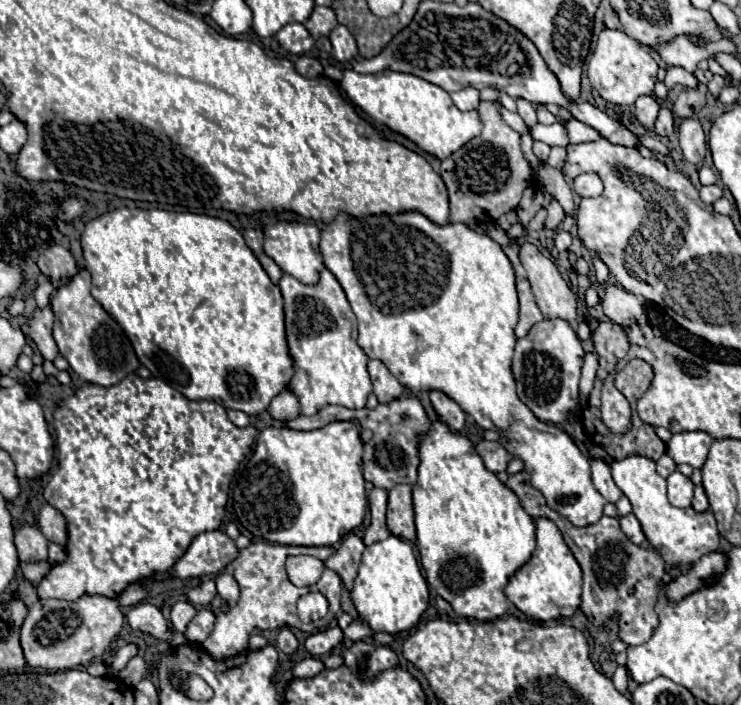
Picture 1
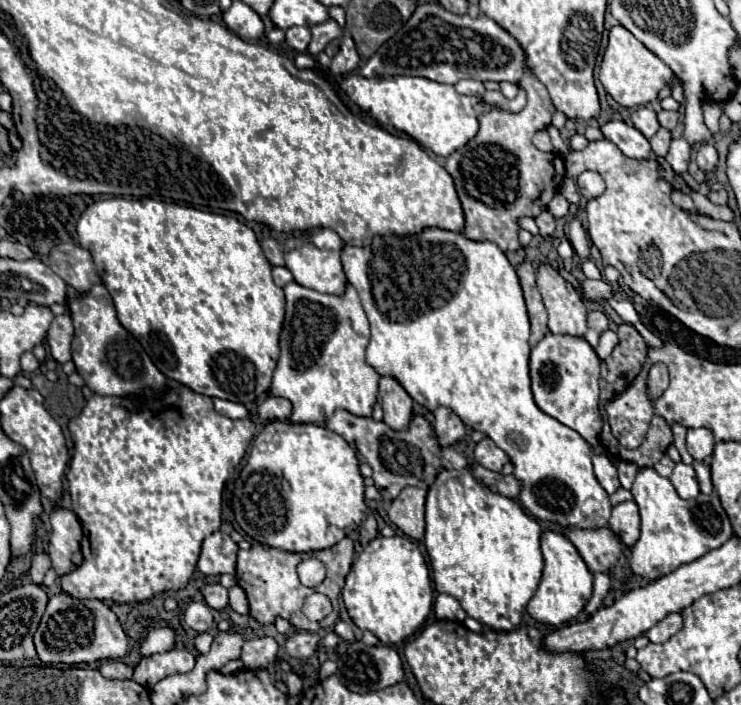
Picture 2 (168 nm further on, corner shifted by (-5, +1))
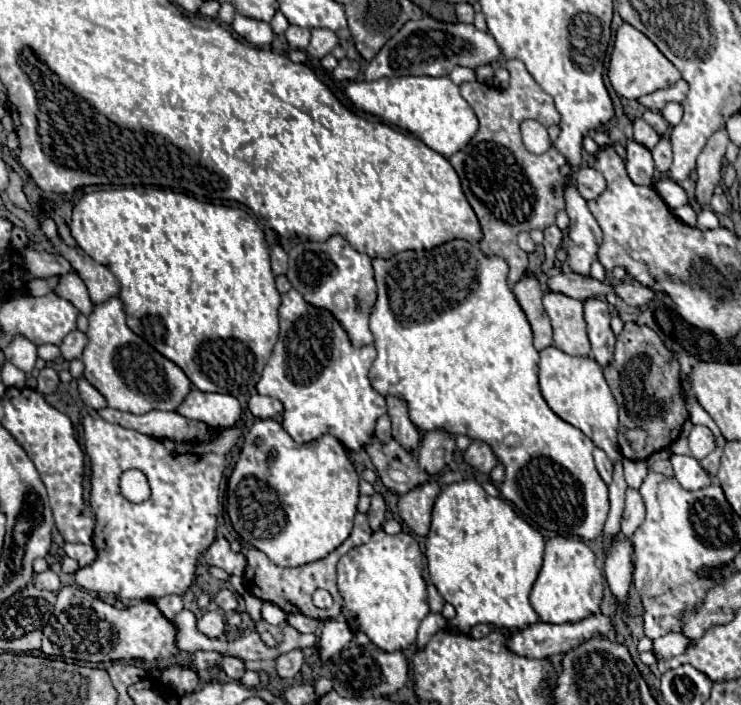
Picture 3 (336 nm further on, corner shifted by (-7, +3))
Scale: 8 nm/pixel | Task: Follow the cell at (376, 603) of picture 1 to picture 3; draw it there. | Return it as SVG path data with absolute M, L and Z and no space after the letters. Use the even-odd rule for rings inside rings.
M377 530L367 544L355 546L341 556L337 564L337 588L347 612L355 616L357 628L385 652L407 650L417 638L421 620L429 614L423 554L417 540L405 532L389 536Z

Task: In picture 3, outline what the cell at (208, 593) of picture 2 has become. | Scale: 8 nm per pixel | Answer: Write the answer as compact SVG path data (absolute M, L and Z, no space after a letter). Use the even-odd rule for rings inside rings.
M229 588L219 590L219 594L215 596L215 602L217 602L219 608L225 610L225 612L233 612L233 610L237 608L237 596L235 596Z

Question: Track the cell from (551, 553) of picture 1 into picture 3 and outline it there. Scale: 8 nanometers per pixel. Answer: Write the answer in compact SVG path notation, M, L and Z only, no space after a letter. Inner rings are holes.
M557 536L551 538L545 546L543 568L533 584L529 602L543 622L551 622L551 624L579 622L599 612L603 600L603 586L605 586L605 578L595 564L595 554L591 552L591 548L581 540Z

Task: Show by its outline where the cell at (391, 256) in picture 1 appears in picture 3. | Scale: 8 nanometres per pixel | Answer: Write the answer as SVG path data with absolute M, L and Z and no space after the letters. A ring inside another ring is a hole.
M451 240L445 242L433 250L421 250L421 252L399 252L389 260L383 258L373 258L373 270L375 270L375 280L377 280L377 304L375 304L375 312L371 314L371 332L375 338L375 348L377 348L377 358L371 366L371 386L381 394L381 396L397 396L401 400L405 400L407 408L409 408L409 418L411 422L417 426L417 430L423 432L433 432L433 430L441 430L441 432L449 432L449 434L465 434L473 440L481 440L485 444L491 446L491 450L495 452L497 460L501 462L501 466L505 468L505 478L501 484L501 496L507 498L509 502L515 504L515 508L527 516L531 522L535 522L537 526L557 532L561 536L577 536L583 540L595 540L603 534L603 524L607 520L609 514L609 490L607 484L601 480L595 462L593 462L593 448L595 444L575 426L563 422L545 402L541 390L539 390L539 382L537 382L537 364L539 364L539 352L533 348L533 334L531 334L531 326L523 314L523 310L519 308L519 302L515 300L511 288L507 286L507 272L509 266L503 258L487 258L479 246L469 244L465 240Z

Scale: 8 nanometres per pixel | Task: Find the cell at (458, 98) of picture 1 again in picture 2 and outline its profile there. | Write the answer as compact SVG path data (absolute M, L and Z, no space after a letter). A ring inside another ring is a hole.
M461 80L455 84L455 90L465 96L483 96L485 94L483 82L477 82L477 80Z

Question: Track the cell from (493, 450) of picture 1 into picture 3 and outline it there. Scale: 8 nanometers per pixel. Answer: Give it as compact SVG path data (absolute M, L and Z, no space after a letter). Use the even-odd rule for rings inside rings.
M473 440L473 442L469 444L469 448L465 450L463 458L465 458L465 462L467 462L469 466L473 466L473 468L475 468L477 472L481 472L481 474L489 474L491 468L497 466L497 458L495 458L495 454L491 452L491 448L489 448L487 444L479 442L479 440Z

